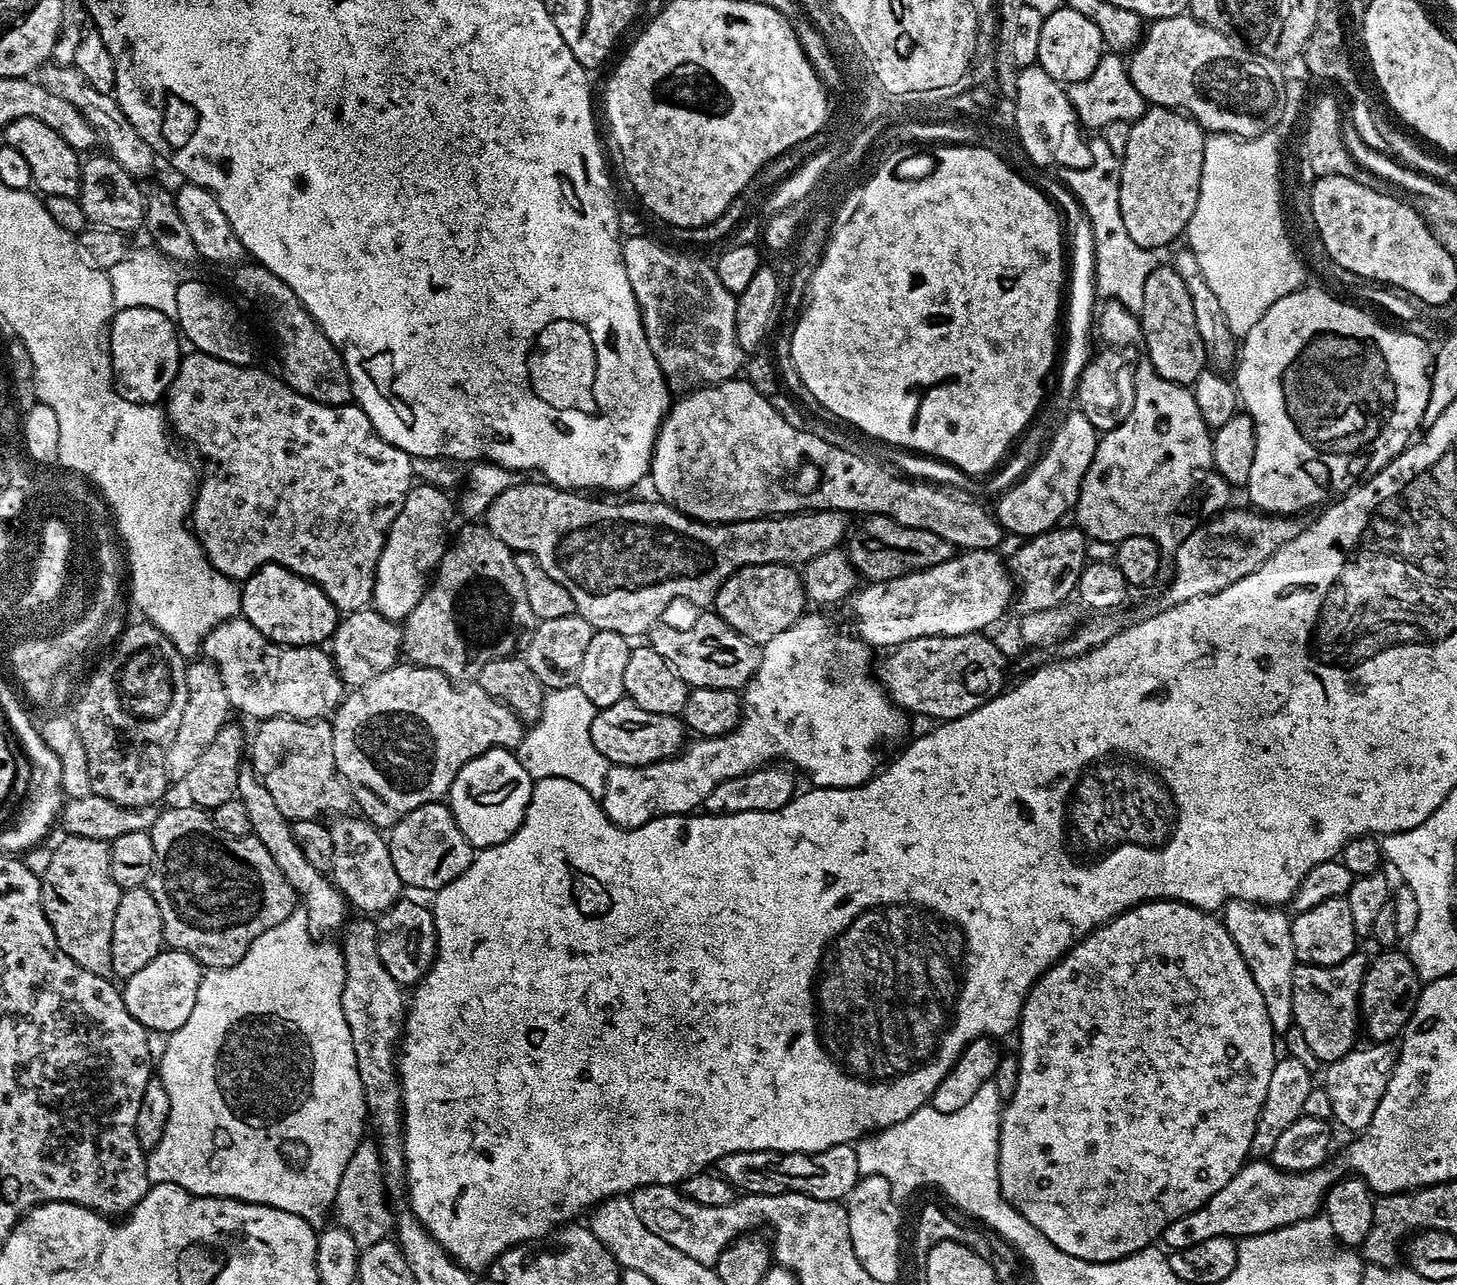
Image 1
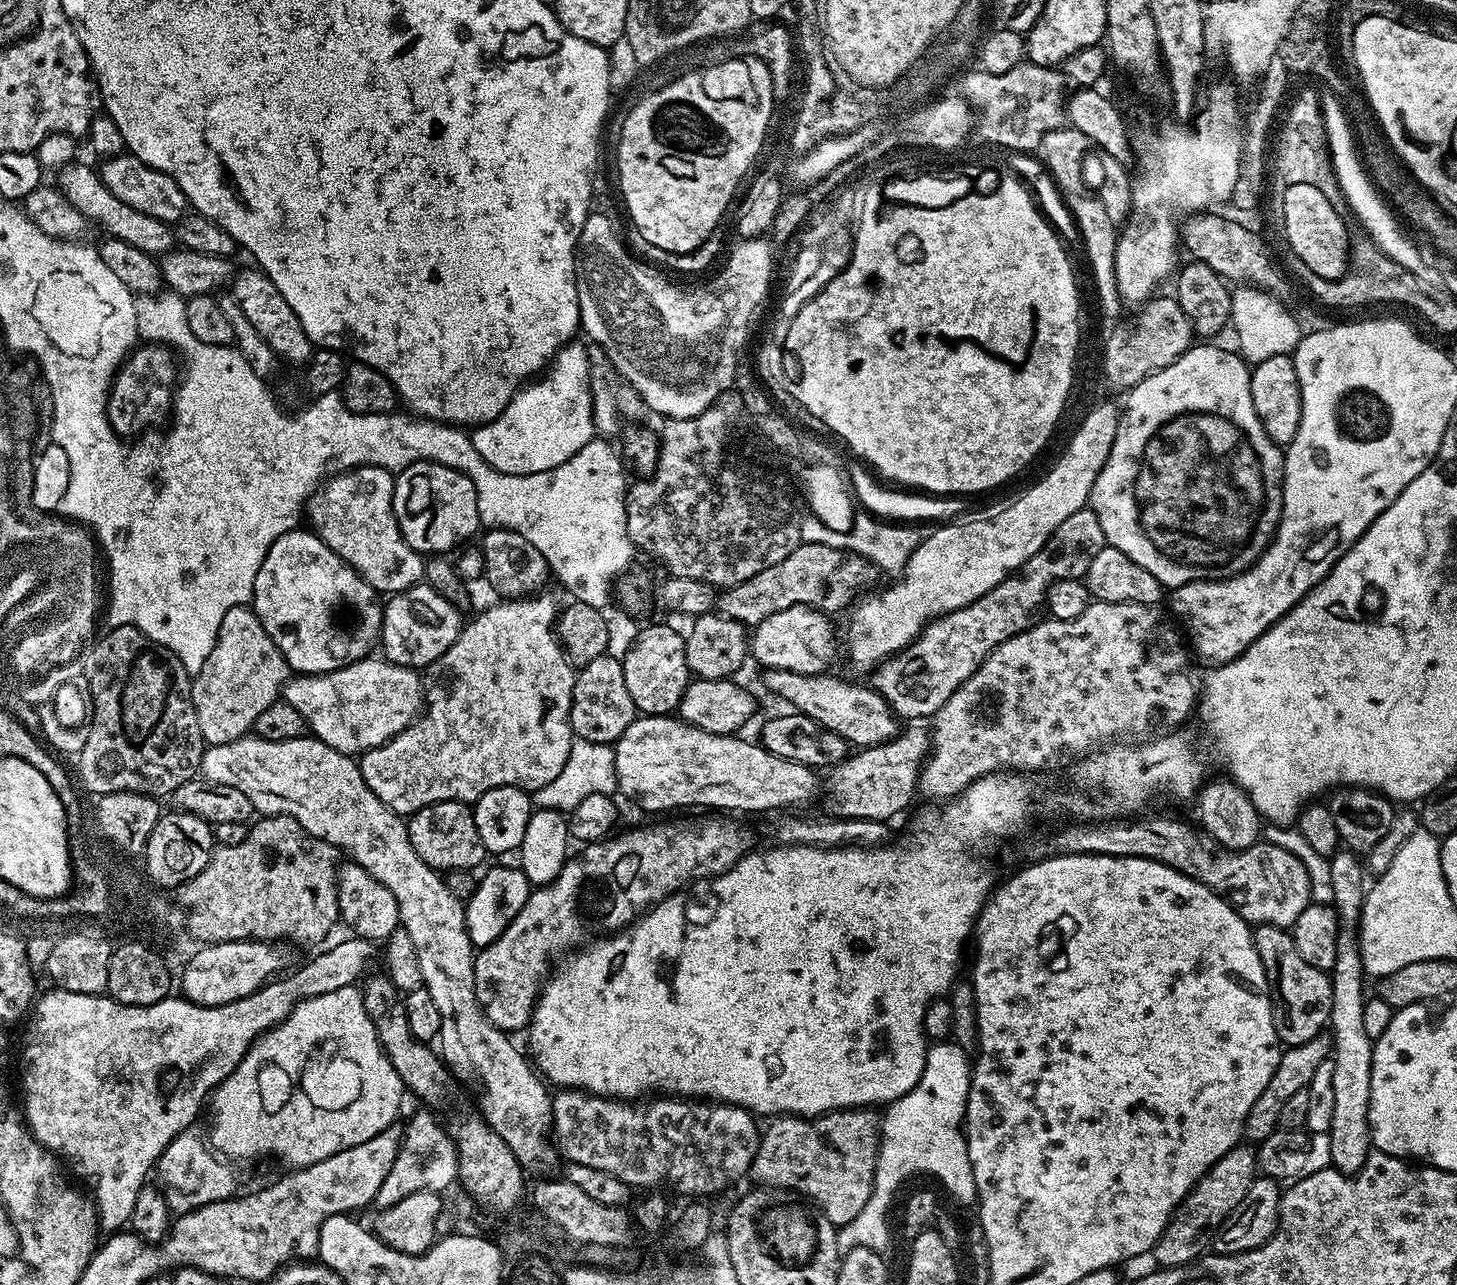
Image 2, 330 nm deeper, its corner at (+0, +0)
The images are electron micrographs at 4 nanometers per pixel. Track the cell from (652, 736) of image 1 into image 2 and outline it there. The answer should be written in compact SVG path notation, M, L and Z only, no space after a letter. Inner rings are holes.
M637 715L630 726L614 745L616 753L614 754L614 766L616 767L616 787L619 795L624 795L626 799L633 800L644 812L668 812L671 808L688 808L691 804L701 804L704 810L728 810L724 808L733 808L736 812L772 812L775 808L792 808L795 804L804 804L807 800L812 800L816 796L816 776L817 773L806 764L799 764L786 758L778 758L778 754L770 754L764 745L759 742L751 744L748 740L743 740L743 735L726 735L716 733L707 733L706 730L695 728L694 725L677 718L675 715L667 716L646 716Z

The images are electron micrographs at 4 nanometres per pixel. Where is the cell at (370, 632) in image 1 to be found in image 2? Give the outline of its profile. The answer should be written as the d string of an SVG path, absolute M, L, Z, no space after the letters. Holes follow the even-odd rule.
M421 582L404 592L387 597L384 617L380 627L378 648L383 659L404 668L423 670L433 664L460 636L462 627L461 609L455 608L441 592L436 592Z

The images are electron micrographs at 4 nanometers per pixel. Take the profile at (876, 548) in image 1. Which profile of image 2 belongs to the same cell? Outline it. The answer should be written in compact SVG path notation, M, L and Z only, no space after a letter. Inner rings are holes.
M801 542L793 552L786 554L786 558L782 558L782 562L762 570L762 574L754 574L754 578L746 578L746 582L736 584L733 588L723 589L718 596L718 612L745 626L761 624L770 618L770 614L778 614L778 610L790 610L790 606L795 604L833 614L839 608L847 609L861 593L871 589L875 585L872 583L876 575L876 565L864 556L830 546Z

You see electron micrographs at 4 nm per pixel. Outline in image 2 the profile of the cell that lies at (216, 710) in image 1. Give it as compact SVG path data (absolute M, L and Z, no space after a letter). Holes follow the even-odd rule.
M251 607L226 610L210 658L202 662L202 670L192 677L192 701L205 745L229 744L249 735L256 727L258 714L278 699L289 679L286 658L274 646Z

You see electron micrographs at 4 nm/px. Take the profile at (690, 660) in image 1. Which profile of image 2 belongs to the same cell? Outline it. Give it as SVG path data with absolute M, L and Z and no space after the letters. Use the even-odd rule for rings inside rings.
M767 669L763 673L764 684L776 696L781 696L786 703L801 716L817 720L826 730L838 734L857 749L873 748L892 740L898 734L898 717L892 711L892 705L882 698L875 687L864 684L851 684L848 680L839 680L833 674L807 676L794 674L790 670Z

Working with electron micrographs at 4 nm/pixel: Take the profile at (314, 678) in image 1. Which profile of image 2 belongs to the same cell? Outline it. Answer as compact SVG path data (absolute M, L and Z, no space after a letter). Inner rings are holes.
M365 658L345 668L326 674L306 676L296 674L285 684L282 699L290 702L298 714L302 714L307 731L326 746L338 750L343 756L355 757L377 748L394 738L403 728L407 728L422 711L424 689L422 676L417 669L404 668L383 658Z

